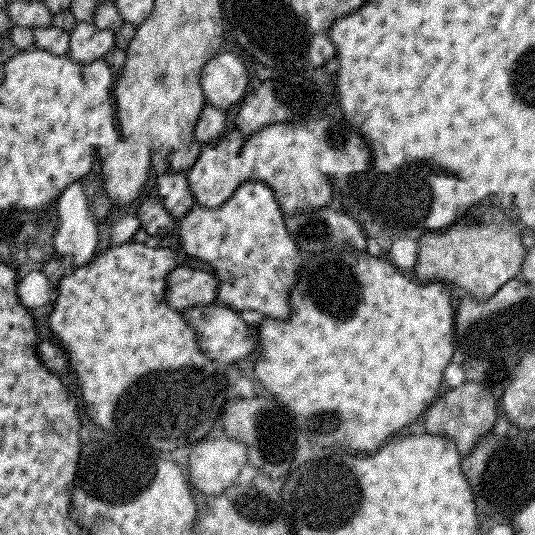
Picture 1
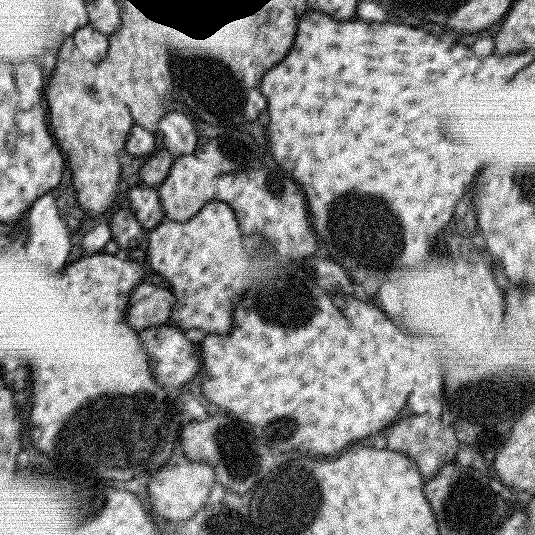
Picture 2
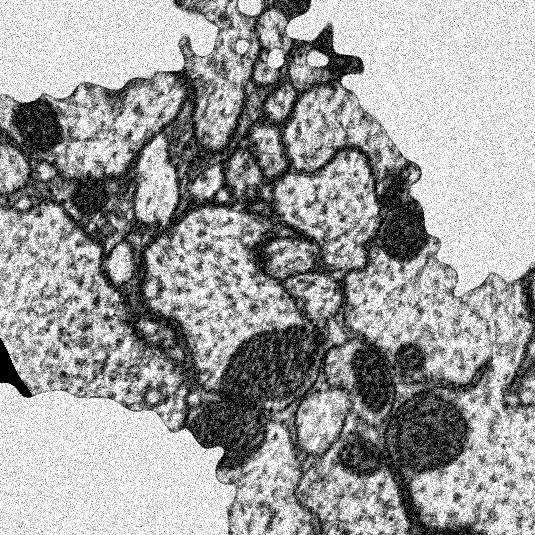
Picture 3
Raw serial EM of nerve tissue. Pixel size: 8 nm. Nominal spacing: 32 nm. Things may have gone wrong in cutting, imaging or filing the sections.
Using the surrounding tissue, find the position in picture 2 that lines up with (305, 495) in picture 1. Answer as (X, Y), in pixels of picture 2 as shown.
(271, 505)

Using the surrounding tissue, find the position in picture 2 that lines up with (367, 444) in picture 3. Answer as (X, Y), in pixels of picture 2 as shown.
(233, 511)

